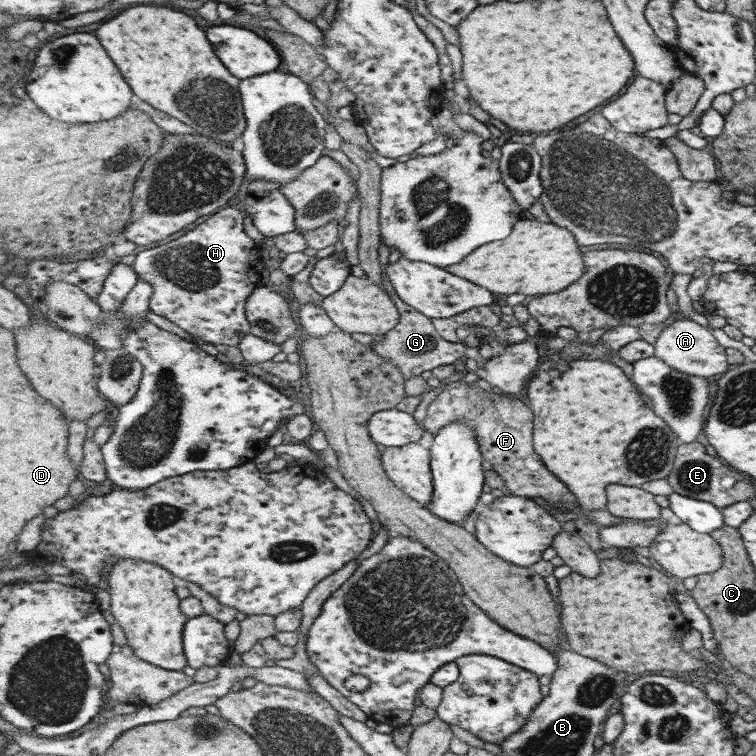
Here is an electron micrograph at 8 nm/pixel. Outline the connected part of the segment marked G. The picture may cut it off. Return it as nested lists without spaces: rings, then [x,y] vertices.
[[[399,296],[395,298],[395,302],[399,302],[399,310],[403,314],[403,322],[399,322],[397,328],[383,335],[384,340],[382,342],[373,342],[370,346],[379,355],[395,363],[403,371],[406,379],[423,374],[425,370],[435,370],[435,368],[445,366],[445,364],[455,364],[459,358],[467,356],[468,347],[464,342],[448,342],[438,333],[433,319],[419,312],[415,307],[403,302],[403,299]]]

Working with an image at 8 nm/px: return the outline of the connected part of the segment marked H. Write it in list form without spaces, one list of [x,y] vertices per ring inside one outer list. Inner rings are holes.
[[[228,207],[219,214],[211,215],[203,226],[197,226],[195,230],[189,230],[187,234],[165,244],[139,252],[133,268],[137,271],[138,279],[150,282],[155,287],[150,300],[151,311],[172,320],[183,331],[205,339],[206,343],[239,347],[244,335],[251,333],[251,323],[246,315],[247,301],[251,293],[263,284],[261,272],[265,266],[259,266],[259,249],[257,242],[245,232],[243,212]]]

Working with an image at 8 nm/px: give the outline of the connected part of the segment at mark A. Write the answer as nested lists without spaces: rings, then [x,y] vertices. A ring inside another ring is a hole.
[[[689,318],[677,320],[666,326],[658,336],[654,346],[657,358],[662,358],[668,365],[693,376],[711,378],[711,376],[726,373],[731,367],[727,362],[725,346],[721,346],[719,340],[711,334],[711,328],[705,325],[701,326],[699,322]]]

